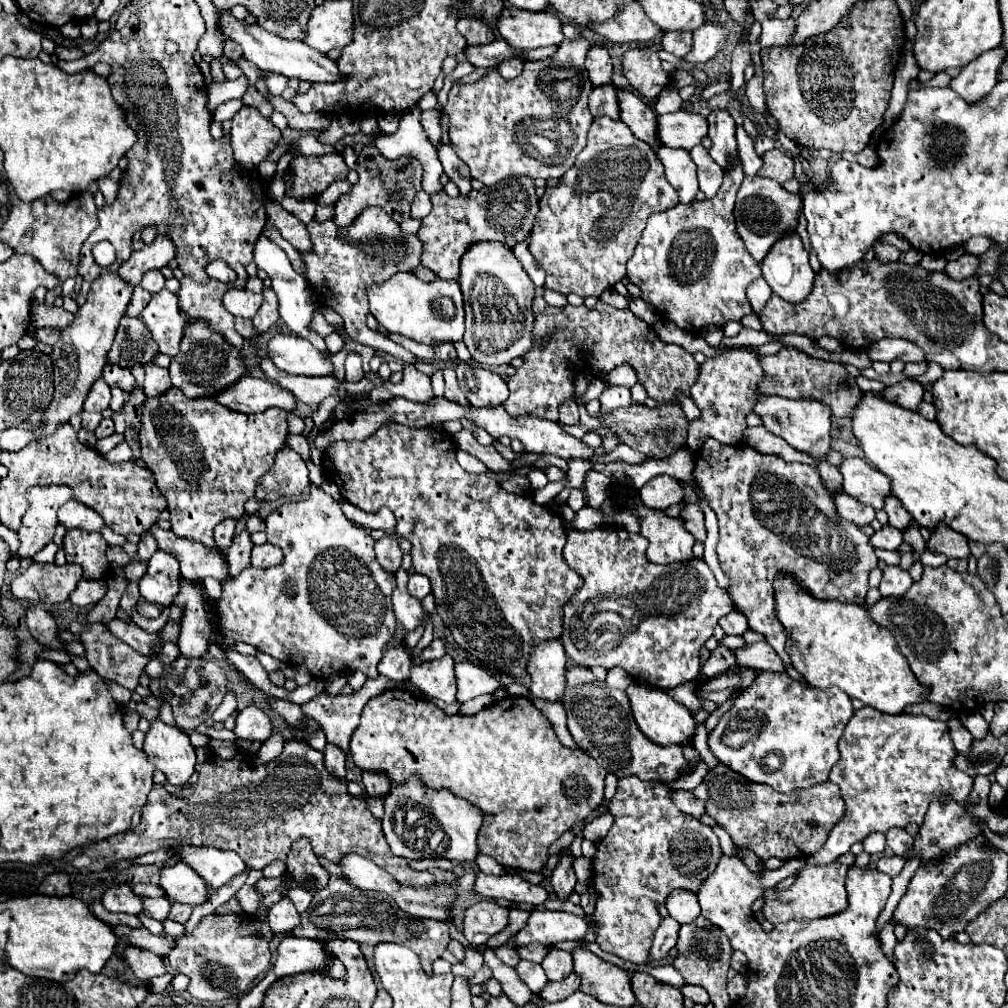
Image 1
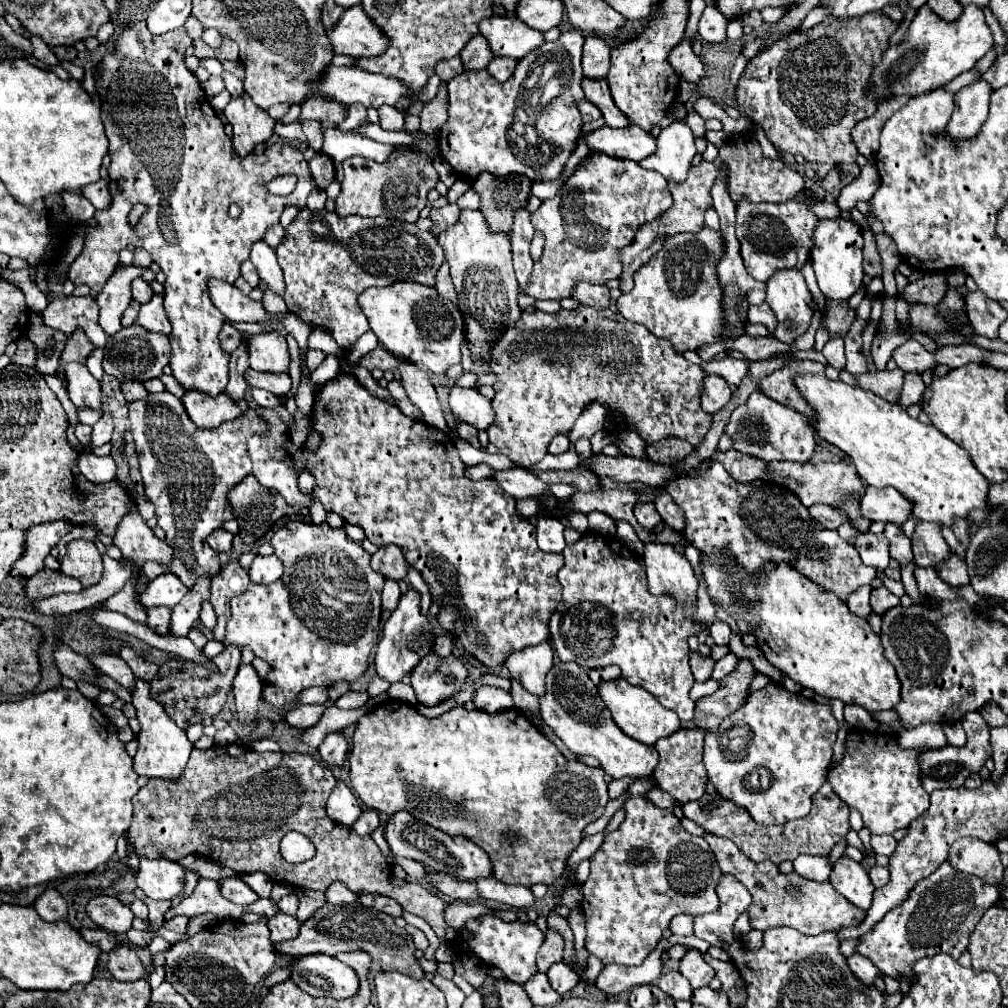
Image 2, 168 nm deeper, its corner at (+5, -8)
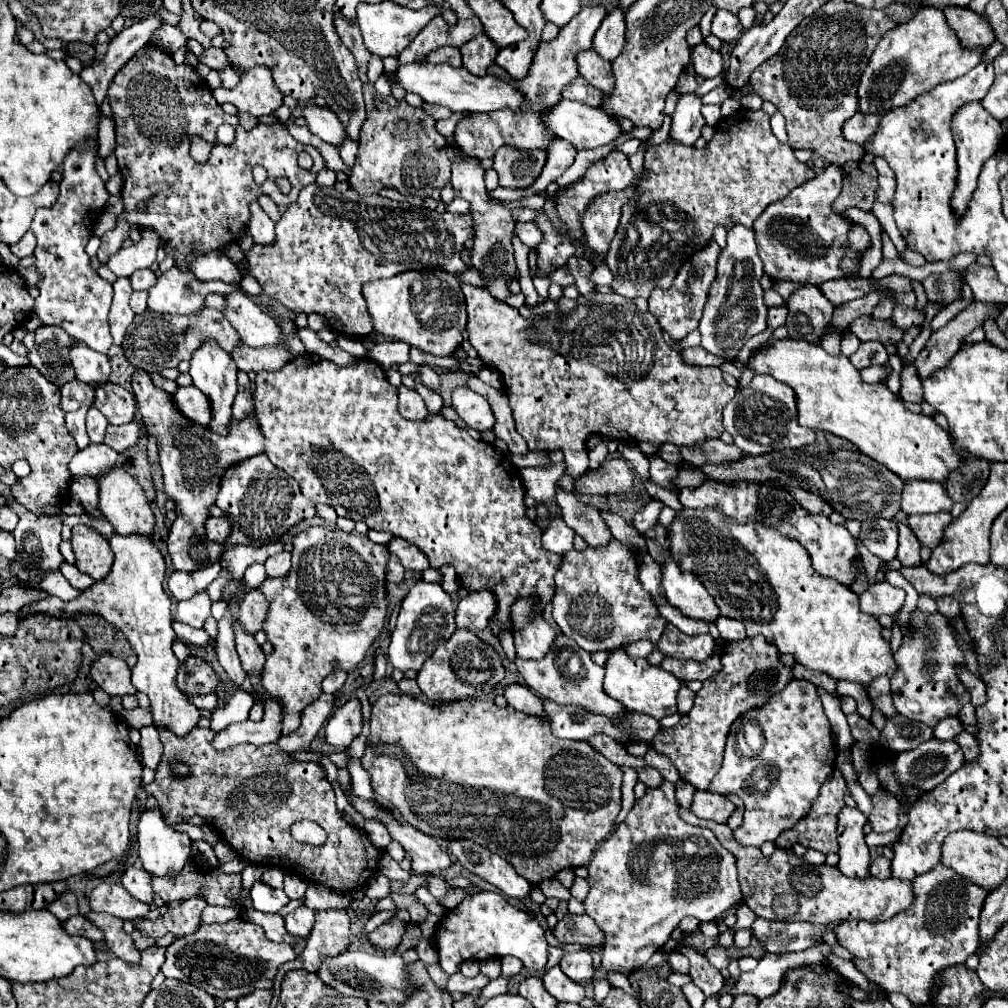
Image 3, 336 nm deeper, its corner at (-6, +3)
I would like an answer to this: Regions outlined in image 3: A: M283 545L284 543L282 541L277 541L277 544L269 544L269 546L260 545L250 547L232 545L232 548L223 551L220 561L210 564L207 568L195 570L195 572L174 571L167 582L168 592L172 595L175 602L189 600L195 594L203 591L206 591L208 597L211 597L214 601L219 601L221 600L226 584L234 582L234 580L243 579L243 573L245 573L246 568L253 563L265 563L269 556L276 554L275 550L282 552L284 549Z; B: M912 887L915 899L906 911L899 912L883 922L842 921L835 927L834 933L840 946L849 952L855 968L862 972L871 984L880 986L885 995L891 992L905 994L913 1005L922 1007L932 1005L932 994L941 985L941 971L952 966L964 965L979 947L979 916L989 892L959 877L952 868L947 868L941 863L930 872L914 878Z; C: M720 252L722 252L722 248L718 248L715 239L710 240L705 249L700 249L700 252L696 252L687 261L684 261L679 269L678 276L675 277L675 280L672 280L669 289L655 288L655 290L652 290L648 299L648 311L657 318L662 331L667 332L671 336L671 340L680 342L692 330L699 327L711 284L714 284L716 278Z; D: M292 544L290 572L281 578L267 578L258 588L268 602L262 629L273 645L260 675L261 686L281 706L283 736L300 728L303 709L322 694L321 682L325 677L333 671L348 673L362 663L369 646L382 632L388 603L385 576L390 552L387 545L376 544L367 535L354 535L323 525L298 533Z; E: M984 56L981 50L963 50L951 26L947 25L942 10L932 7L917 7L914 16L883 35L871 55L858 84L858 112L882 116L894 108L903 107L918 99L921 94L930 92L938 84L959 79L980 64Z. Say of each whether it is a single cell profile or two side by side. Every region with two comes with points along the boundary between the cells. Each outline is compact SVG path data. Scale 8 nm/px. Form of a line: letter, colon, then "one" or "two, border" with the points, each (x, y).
A: two, border (220, 561), (219, 573), (206, 590)
B: one
C: one
D: one
E: one

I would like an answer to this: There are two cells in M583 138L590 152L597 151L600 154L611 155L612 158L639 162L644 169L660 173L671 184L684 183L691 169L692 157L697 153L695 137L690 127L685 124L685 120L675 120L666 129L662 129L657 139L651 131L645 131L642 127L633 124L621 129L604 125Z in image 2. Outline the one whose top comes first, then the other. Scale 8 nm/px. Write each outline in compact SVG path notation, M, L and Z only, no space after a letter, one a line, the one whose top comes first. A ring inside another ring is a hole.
M675 120L658 135L656 152L639 165L660 173L671 184L681 184L687 179L690 162L696 153L695 137L690 127L685 120Z
M630 124L626 128L604 125L583 137L589 151L611 155L612 158L631 159L641 162L653 155L657 149L657 139L651 131Z

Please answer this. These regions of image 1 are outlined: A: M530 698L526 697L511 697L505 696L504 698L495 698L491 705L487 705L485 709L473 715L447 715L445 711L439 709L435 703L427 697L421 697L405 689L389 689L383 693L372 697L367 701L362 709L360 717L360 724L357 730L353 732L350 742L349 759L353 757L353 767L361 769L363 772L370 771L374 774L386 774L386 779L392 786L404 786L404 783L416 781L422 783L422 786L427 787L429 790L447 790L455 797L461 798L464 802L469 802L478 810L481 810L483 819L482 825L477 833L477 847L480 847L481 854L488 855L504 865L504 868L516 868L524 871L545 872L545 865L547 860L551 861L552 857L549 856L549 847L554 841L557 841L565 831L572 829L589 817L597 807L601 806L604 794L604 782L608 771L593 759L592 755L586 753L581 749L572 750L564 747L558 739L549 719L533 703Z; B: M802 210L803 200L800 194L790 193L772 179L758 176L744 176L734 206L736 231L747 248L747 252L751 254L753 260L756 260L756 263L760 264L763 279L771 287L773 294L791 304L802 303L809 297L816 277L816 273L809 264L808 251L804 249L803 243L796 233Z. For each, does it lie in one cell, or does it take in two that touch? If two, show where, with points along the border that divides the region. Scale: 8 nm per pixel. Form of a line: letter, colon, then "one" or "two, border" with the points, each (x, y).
A: one
B: two, border (795, 232), (792, 231), (785, 237), (782, 237), (768, 251), (760, 263)

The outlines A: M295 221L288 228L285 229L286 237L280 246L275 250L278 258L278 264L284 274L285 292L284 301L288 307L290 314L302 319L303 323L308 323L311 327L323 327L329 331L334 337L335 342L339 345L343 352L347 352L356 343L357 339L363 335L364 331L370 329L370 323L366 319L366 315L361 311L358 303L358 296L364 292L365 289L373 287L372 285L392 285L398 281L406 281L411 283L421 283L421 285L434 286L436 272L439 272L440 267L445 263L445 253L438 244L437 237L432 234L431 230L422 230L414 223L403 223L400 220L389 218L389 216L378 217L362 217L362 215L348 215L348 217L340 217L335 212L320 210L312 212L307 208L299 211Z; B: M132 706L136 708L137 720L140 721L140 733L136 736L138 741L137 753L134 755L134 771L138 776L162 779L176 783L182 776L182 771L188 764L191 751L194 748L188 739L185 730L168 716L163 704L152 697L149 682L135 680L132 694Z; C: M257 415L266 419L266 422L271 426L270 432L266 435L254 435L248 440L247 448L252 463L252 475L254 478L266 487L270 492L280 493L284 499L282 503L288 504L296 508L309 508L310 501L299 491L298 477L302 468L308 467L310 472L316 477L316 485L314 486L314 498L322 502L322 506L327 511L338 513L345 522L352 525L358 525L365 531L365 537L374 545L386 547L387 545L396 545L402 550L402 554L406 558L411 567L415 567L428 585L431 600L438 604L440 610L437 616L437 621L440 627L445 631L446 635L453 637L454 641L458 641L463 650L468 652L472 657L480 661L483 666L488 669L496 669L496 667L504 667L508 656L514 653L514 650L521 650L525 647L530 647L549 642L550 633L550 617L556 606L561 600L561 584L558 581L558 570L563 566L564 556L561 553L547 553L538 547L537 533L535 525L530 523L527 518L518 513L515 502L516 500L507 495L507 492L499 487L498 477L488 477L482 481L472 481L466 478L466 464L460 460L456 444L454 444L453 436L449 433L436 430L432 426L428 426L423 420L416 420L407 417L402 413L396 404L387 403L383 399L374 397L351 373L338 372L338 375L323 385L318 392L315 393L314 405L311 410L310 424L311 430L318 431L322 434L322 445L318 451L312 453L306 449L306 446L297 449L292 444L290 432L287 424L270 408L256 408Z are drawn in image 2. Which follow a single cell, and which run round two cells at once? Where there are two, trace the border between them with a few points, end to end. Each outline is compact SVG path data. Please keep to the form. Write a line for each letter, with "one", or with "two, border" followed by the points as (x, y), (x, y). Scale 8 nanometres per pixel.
A: one
B: one
C: one

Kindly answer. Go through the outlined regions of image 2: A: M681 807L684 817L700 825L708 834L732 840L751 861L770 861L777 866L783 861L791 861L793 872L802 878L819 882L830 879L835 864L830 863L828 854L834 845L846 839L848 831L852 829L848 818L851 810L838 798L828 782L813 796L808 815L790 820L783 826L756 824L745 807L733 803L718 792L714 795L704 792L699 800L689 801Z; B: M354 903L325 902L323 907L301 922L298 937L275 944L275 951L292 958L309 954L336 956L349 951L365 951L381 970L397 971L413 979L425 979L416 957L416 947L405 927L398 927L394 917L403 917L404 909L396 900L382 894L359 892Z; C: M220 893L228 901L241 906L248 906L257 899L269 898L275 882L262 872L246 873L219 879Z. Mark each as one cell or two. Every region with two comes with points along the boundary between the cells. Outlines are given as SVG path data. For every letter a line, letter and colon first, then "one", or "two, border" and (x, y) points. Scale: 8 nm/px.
A: two, border (827, 855), (800, 854), (793, 862)
B: two, border (357, 901), (359, 900), (366, 906), (382, 910), (393, 917)
C: two, border (237, 875), (249, 886), (259, 897)

